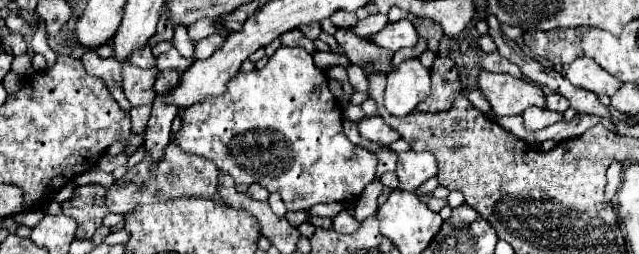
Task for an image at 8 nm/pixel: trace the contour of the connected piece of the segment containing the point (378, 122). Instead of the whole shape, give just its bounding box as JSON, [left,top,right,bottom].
[357,115,401,147]

